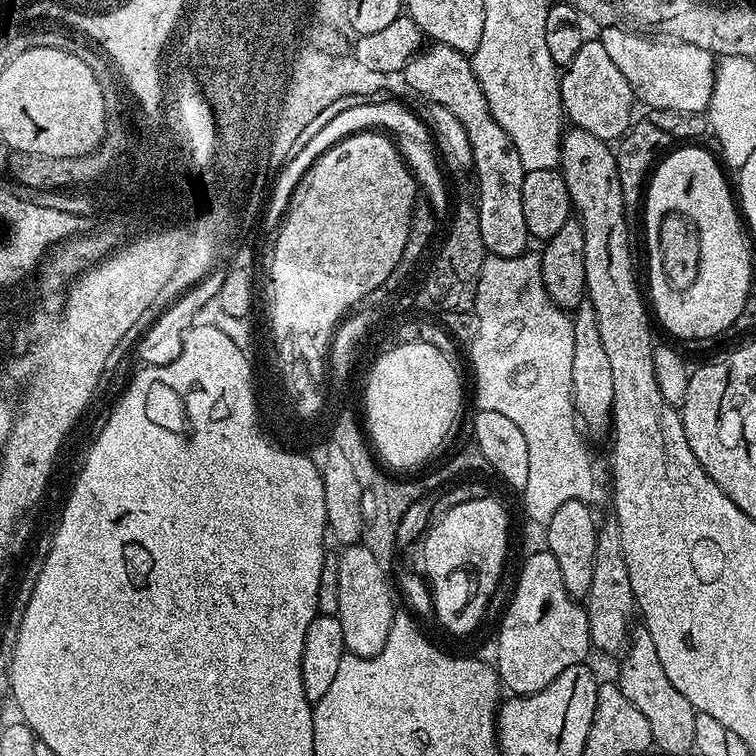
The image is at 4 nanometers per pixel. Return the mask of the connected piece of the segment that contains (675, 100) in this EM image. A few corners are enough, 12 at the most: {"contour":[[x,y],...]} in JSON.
{"contour":[[601,27],[645,109],[707,113],[716,56]]}

